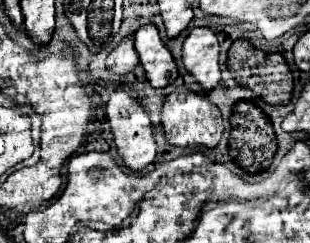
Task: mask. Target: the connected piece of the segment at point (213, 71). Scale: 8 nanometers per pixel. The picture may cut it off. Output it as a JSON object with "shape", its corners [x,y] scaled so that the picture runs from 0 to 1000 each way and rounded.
{"shape":[[[626,111],[613,144],[594,160],[587,251],[606,300],[619,300],[658,366],[684,366],[710,333],[703,243],[710,243],[703,144],[677,111]]]}

